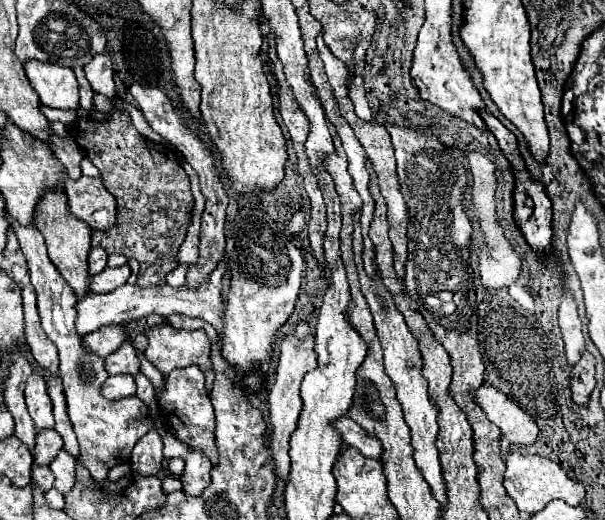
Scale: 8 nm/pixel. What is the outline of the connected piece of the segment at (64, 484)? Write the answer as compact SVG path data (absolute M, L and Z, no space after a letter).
M60 450L58 456L54 458L54 462L50 464L50 468L56 476L54 488L60 494L68 494L76 482L76 458L72 454L68 454L66 450Z

